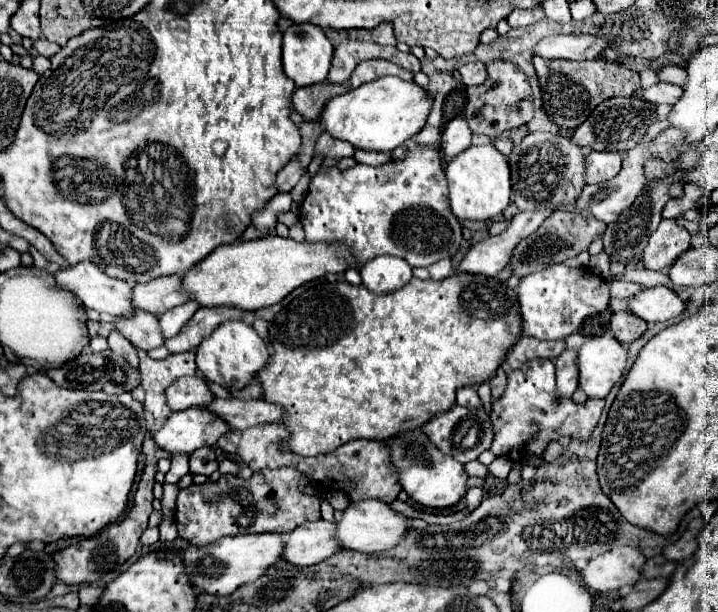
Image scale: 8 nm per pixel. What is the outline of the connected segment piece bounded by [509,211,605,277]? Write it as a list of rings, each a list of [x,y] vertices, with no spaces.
[[[567,211],[553,213],[531,237],[523,239],[513,249],[509,267],[513,269],[513,275],[525,277],[529,273],[541,271],[543,267],[549,267],[553,263],[563,263],[565,259],[571,259],[571,257],[579,255],[581,251],[585,251],[589,247],[589,243],[595,237],[599,237],[603,231],[605,231],[605,225],[601,221],[595,221],[593,217],[587,217],[587,213],[581,213],[581,215],[567,213]]]

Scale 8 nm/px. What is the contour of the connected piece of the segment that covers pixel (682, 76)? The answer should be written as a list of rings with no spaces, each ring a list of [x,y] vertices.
[[[685,65],[666,66],[657,71],[660,81],[669,82],[679,86],[683,86],[687,80],[687,71]]]

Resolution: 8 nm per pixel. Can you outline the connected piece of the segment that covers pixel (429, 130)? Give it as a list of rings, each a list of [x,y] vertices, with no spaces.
[[[425,125],[413,139],[417,139],[419,145],[439,145],[439,139],[441,139],[441,127]]]

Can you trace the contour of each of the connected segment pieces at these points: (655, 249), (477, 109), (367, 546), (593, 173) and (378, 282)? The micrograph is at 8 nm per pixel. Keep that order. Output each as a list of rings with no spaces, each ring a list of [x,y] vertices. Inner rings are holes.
[[[663,219],[649,237],[643,251],[643,265],[653,271],[671,265],[683,251],[687,251],[689,241],[691,235],[683,227],[679,227],[673,219]]]
[[[491,61],[487,63],[487,79],[483,85],[467,87],[467,105],[465,119],[473,133],[483,133],[489,137],[499,137],[503,131],[517,129],[531,121],[533,105],[531,105],[531,87],[523,71],[509,61]]]
[[[367,499],[367,501],[351,503],[343,511],[343,517],[335,525],[337,525],[335,541],[343,549],[351,549],[351,551],[359,551],[359,553],[377,553],[377,551],[391,549],[393,545],[397,545],[397,541],[409,529],[407,527],[407,517],[403,517],[401,513],[393,511],[387,503],[377,501],[377,499]]]
[[[591,151],[585,163],[585,183],[611,181],[621,171],[621,155],[615,151]]]
[[[381,255],[367,261],[359,273],[361,273],[363,285],[375,293],[395,291],[413,279],[409,263],[393,255]]]

